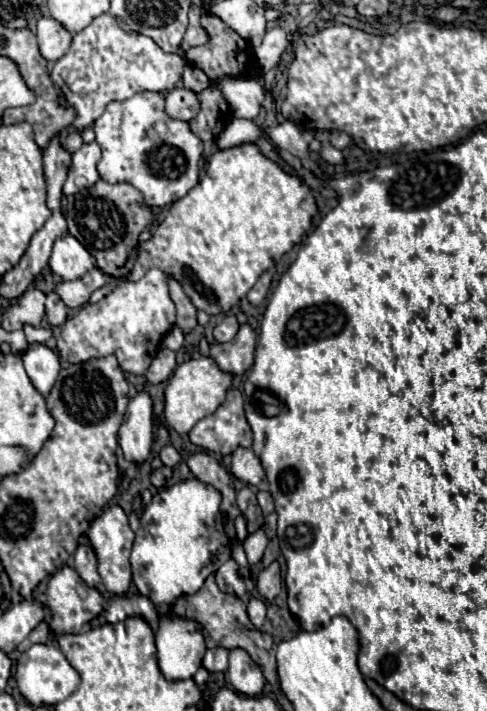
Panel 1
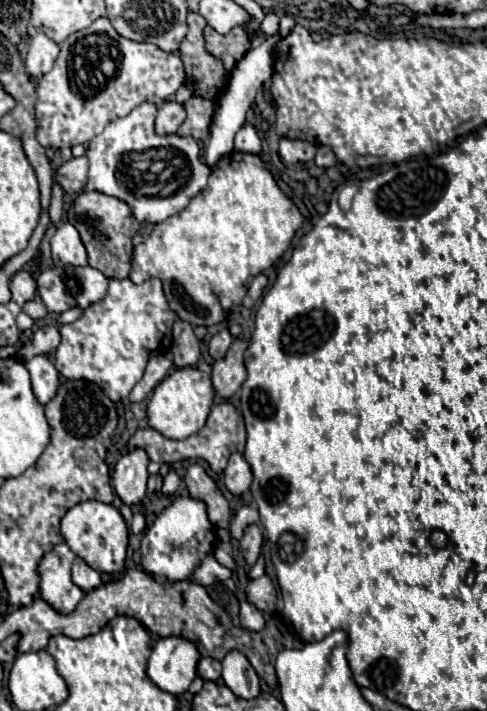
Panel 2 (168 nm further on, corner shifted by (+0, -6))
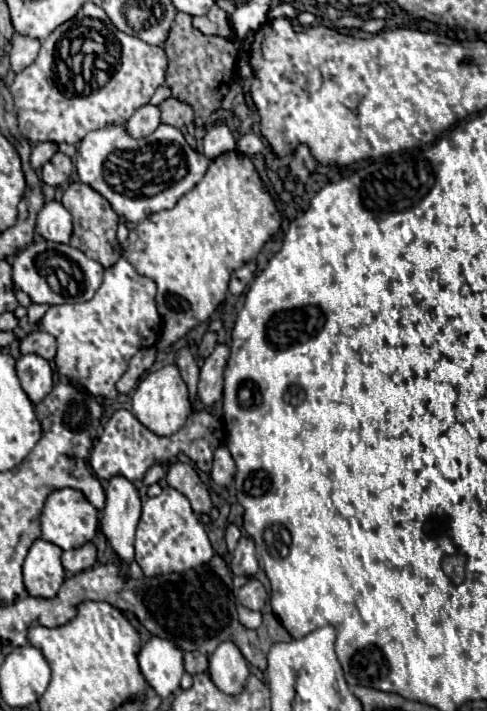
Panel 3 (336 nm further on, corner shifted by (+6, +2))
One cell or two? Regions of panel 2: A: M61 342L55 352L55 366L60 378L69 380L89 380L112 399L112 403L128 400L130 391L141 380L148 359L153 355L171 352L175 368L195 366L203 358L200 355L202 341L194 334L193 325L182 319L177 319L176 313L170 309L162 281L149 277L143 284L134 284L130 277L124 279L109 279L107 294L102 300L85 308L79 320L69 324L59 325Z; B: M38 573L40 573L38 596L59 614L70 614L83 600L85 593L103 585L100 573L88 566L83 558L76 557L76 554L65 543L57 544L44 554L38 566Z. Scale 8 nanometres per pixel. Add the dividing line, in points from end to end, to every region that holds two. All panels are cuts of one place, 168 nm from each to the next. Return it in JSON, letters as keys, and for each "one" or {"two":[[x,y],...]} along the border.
{"A":{"two":[[177,319],[172,325],[170,351]]},"B":{"two":[[76,557],[70,569],[71,580],[85,592]]}}

